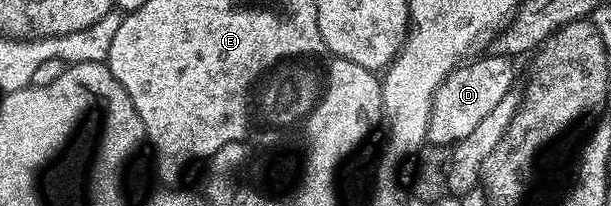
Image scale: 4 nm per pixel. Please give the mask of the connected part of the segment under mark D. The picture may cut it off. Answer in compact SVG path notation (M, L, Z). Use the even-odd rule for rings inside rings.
M495 52L489 54L489 58L480 56L467 64L457 66L450 77L436 90L428 125L429 143L448 146L460 142L470 135L470 132L474 131L474 128L489 116L490 112L501 103L502 98L512 90L516 82L516 70L512 67L513 59Z

